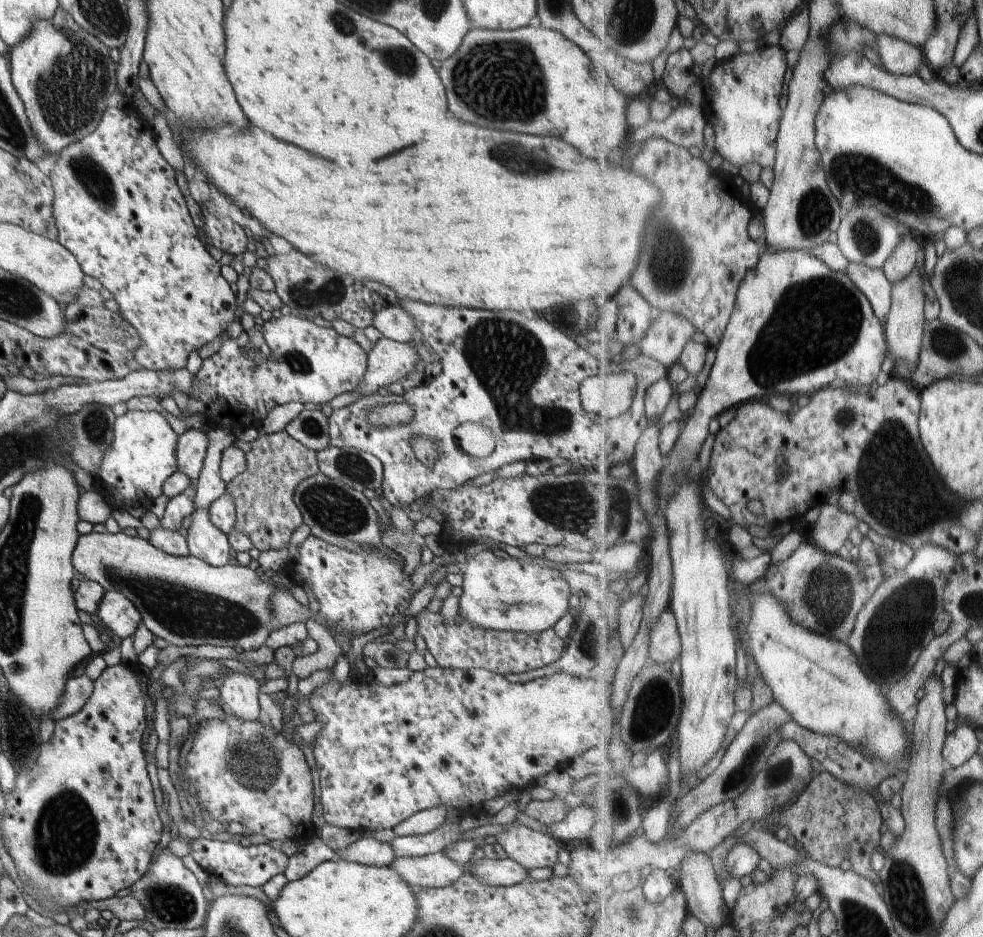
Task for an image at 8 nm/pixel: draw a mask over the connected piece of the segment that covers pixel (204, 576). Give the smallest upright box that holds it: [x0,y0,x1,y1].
[73,531,279,651]

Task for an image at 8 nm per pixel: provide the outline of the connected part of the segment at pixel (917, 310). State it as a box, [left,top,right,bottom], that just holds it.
[886,264,928,380]

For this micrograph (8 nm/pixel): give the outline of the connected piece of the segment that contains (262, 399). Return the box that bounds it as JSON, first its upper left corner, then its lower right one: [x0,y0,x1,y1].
[188,315,368,420]

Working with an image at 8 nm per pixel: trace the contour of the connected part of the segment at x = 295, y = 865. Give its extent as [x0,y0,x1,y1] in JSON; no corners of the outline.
[283,836,336,882]

